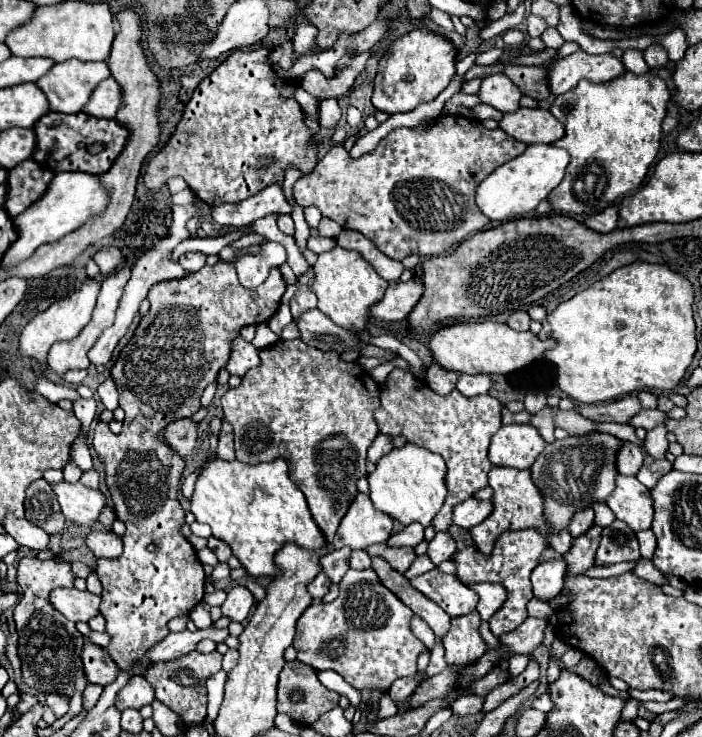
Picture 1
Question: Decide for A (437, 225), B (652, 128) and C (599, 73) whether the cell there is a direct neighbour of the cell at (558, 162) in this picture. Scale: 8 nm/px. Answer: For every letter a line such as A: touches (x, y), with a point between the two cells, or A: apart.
A: touches (485, 178)
B: touches (565, 167)
C: apart

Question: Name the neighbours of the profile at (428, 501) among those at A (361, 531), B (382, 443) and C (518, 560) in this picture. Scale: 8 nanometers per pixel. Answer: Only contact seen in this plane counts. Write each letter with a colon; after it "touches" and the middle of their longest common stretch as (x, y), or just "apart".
A: touches (377, 508)
B: touches (383, 456)
C: apart

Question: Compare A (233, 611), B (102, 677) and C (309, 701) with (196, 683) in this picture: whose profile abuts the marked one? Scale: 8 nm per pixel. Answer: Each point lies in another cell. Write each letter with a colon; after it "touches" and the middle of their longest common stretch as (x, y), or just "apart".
A: apart
B: apart
C: apart

